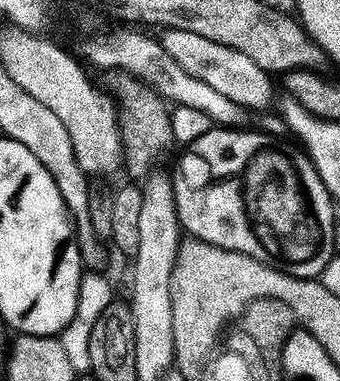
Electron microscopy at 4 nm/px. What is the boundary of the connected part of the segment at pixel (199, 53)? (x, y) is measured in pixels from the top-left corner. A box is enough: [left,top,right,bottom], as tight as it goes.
[161,30,272,112]

